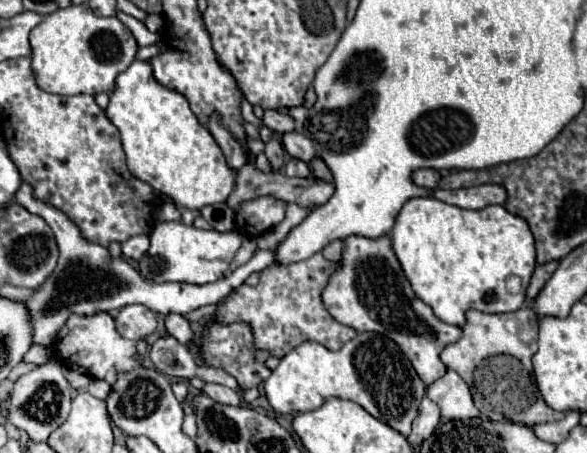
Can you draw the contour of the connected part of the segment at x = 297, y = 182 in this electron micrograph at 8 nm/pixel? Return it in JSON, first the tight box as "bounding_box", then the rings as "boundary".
{"bounding_box":[227,155,335,211],"boundary":[[[247,155],[245,165],[243,165],[243,173],[237,175],[237,187],[235,187],[235,191],[229,195],[227,205],[229,205],[233,211],[237,211],[245,201],[251,201],[253,197],[271,195],[271,197],[277,197],[277,199],[287,201],[287,203],[297,203],[299,207],[305,207],[305,209],[315,209],[315,207],[325,205],[325,203],[329,201],[329,197],[333,195],[333,191],[335,191],[333,183],[323,183],[323,181],[309,179],[309,177],[307,177],[307,179],[291,179],[291,177],[287,177],[287,175],[277,175],[277,173],[265,175],[265,173],[261,173],[261,171],[255,167],[255,163],[253,163],[253,161],[249,159],[249,155]]]}

